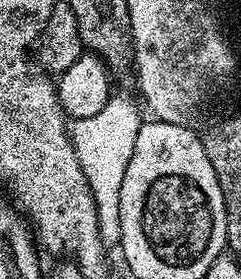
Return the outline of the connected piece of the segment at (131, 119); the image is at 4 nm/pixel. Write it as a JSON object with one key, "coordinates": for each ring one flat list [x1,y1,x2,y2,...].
{"coordinates":[[112,96,94,116,85,119,74,119,70,123,71,147,77,152,77,160,81,160,81,172,85,172,85,180,89,180,89,188,93,192,93,200,98,210,98,230,106,247,116,247,121,236,121,180,125,180,125,168,129,168,129,160,133,157,133,144,137,144,137,132,141,125,139,110,131,98]]}

